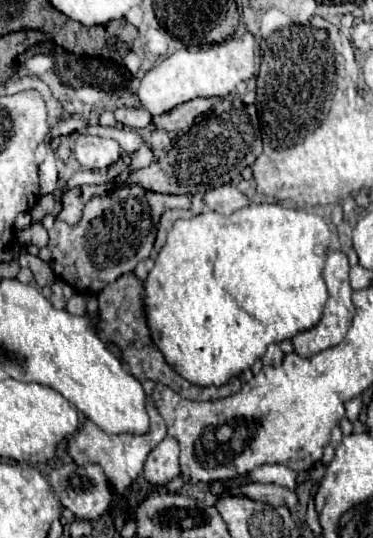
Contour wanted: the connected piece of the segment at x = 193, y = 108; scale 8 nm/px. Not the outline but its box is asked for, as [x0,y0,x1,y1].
[153,98,215,131]

